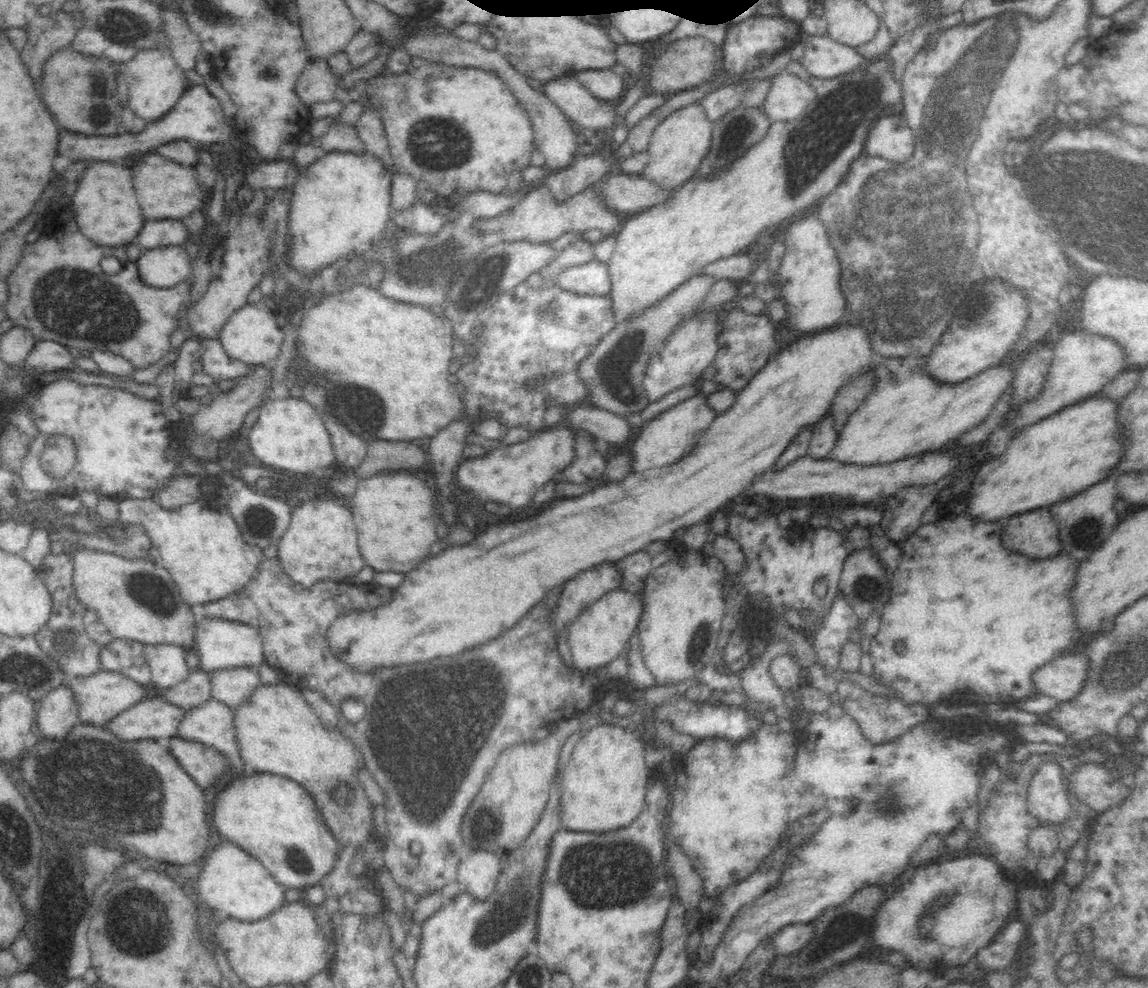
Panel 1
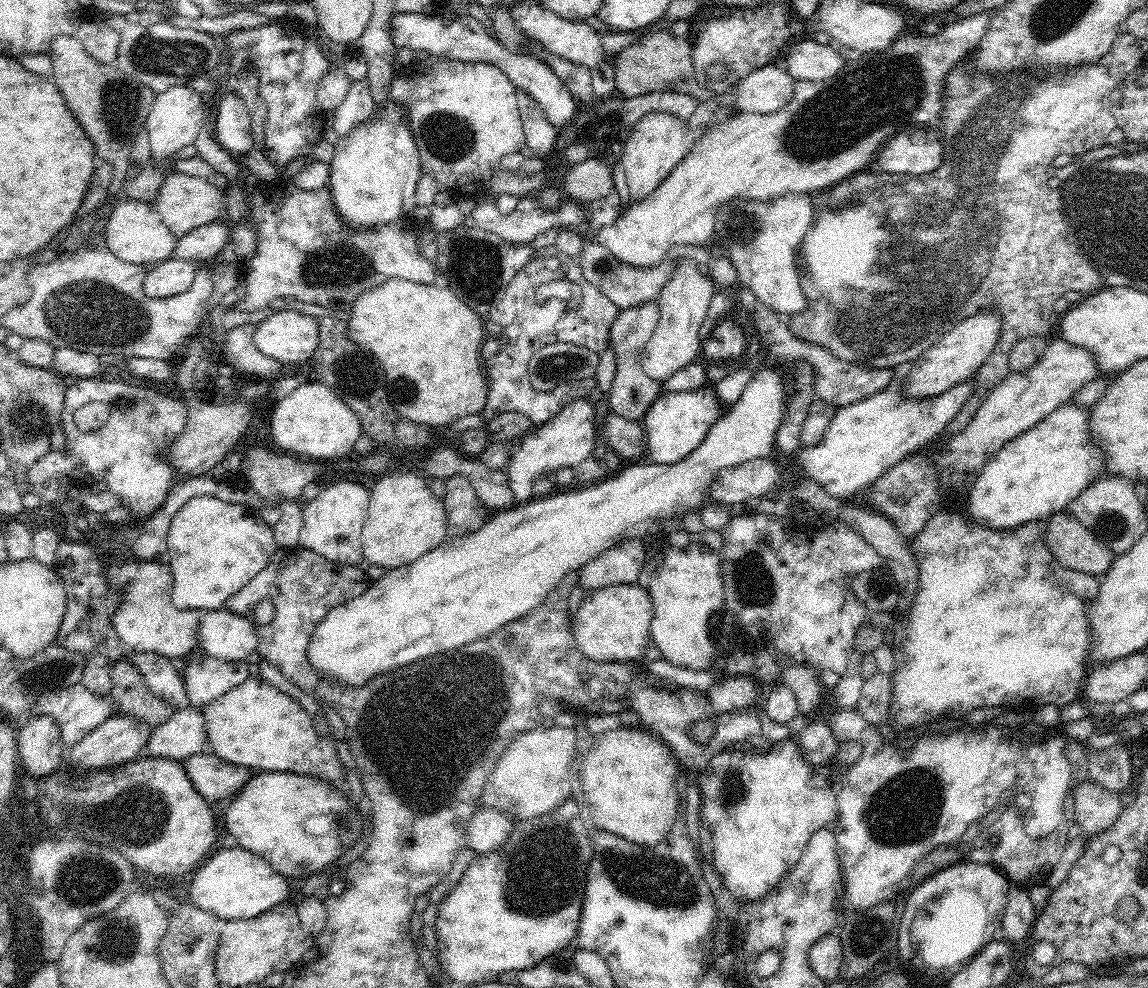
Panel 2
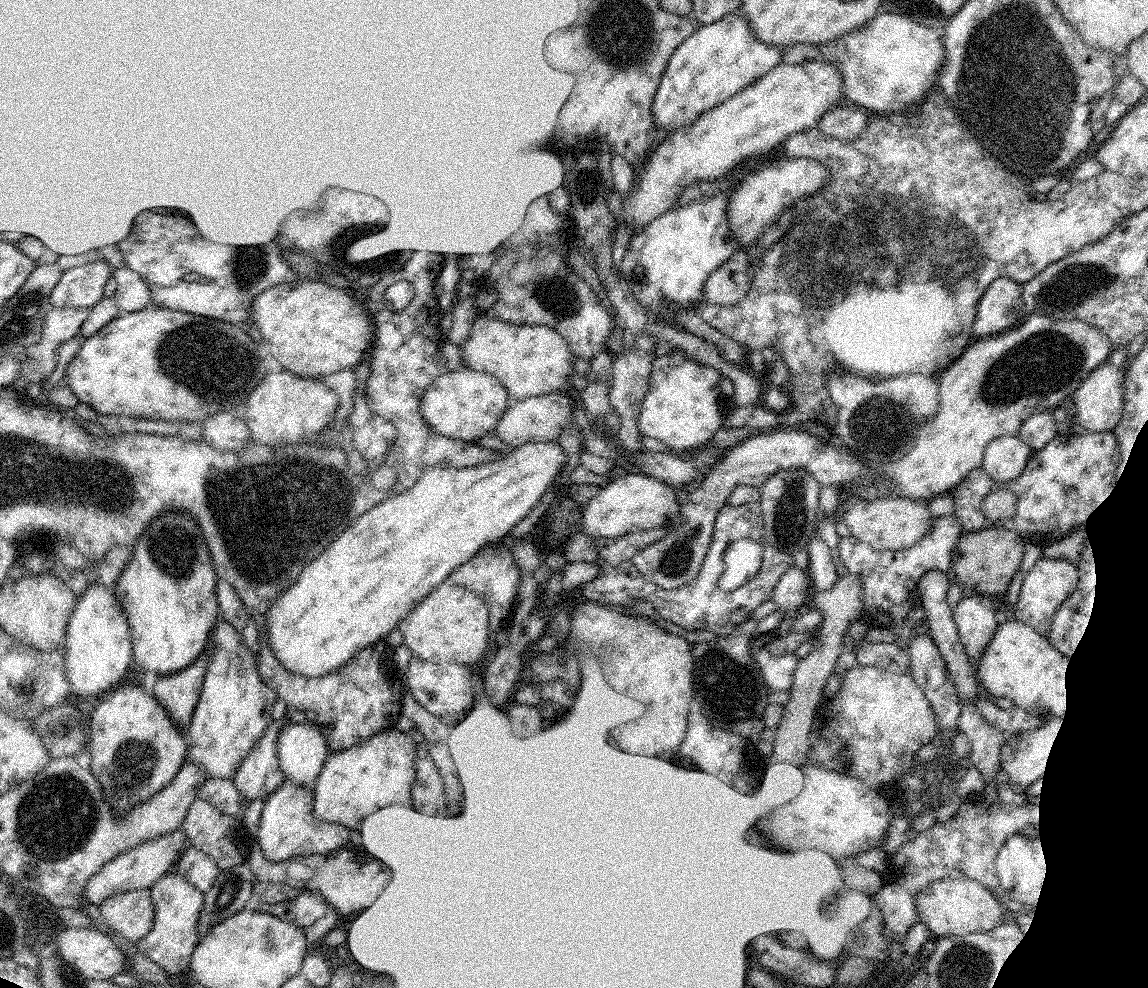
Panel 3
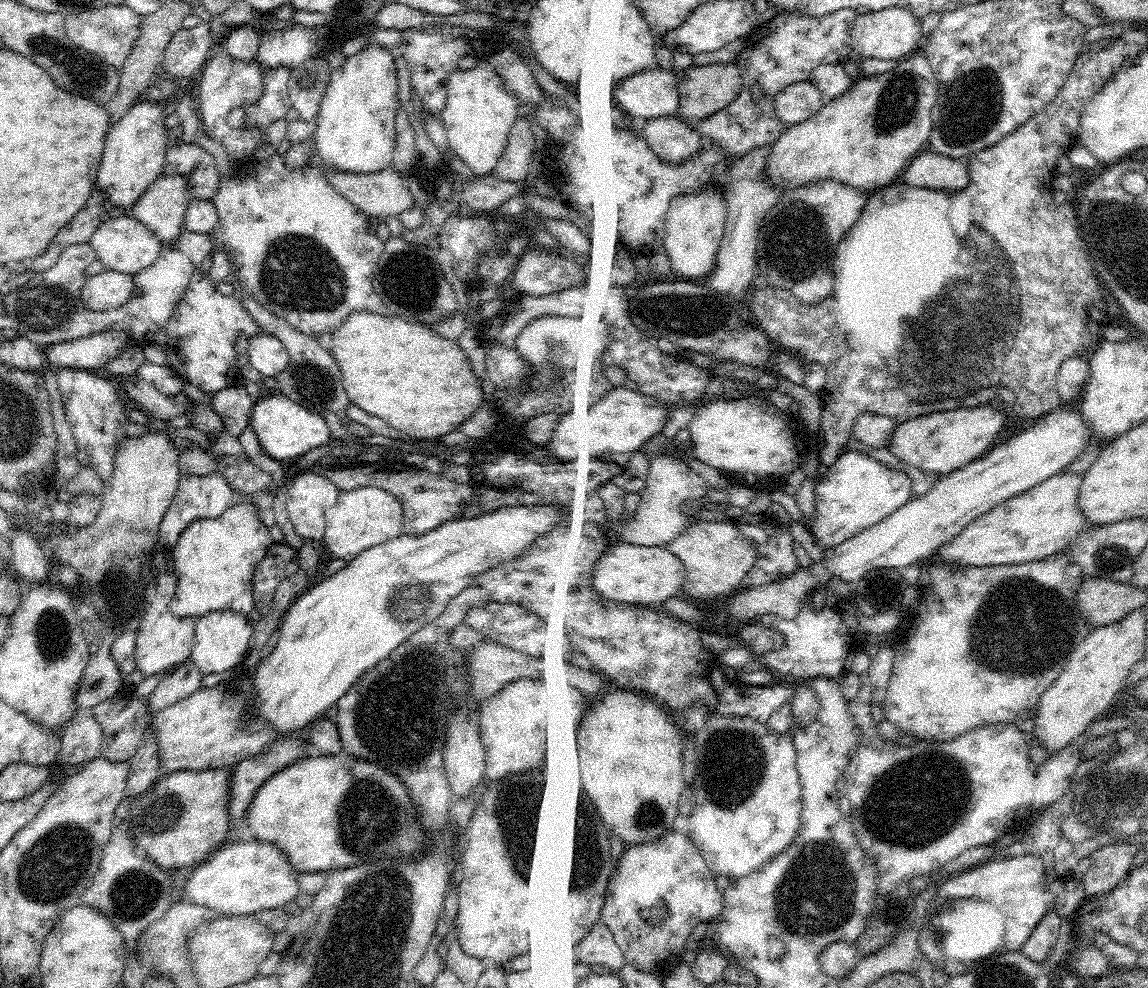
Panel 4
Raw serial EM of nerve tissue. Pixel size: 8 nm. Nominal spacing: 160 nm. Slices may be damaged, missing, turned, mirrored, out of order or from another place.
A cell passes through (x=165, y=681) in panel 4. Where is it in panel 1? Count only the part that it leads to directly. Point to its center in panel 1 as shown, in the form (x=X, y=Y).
(x=231, y=687)

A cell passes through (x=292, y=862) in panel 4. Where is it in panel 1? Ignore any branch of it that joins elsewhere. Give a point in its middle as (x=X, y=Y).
(x=280, y=826)

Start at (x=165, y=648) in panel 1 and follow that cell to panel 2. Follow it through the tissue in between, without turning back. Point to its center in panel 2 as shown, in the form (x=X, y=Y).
(x=165, y=682)

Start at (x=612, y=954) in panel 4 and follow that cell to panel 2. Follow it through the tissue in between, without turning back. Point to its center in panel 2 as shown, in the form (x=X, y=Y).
(x=589, y=965)

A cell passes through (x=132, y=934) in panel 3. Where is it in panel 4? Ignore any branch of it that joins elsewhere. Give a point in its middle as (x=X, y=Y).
(x=16, y=781)

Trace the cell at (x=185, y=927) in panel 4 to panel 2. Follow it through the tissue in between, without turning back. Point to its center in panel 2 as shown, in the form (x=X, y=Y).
(x=187, y=951)

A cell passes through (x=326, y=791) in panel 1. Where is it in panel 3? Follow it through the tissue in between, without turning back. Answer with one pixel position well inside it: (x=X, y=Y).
(x=234, y=709)

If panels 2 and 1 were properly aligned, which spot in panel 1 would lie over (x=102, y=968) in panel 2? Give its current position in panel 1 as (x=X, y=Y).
(x=129, y=951)

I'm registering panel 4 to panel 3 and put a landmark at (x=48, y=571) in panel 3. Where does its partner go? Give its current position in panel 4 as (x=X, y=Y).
(x=271, y=940)

